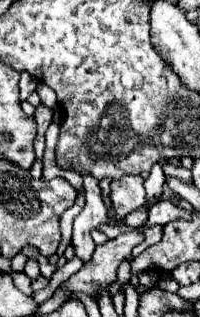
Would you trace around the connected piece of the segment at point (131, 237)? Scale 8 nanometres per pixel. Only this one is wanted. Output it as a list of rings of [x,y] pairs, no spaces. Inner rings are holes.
[[[125,231],[115,239],[109,239],[107,243],[97,245],[91,263],[83,265],[73,277],[69,277],[63,287],[85,291],[95,297],[97,287],[105,287],[115,281],[117,267],[121,265],[121,261],[125,261],[127,255],[131,255],[133,247],[143,243],[143,239],[145,237],[141,231]]]

